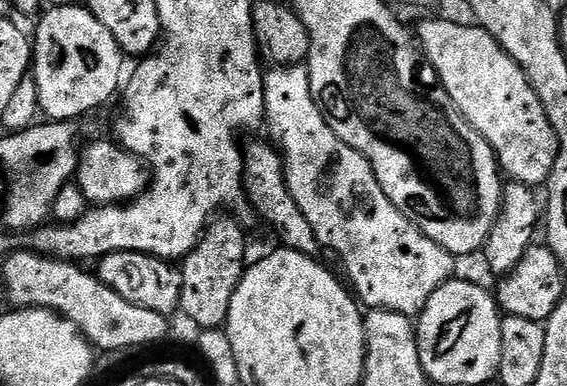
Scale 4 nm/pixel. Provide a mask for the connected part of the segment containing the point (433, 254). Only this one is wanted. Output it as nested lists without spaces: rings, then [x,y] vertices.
[[[303,64],[275,66],[264,75],[265,86],[265,132],[268,132],[274,147],[282,155],[286,168],[288,189],[294,202],[319,242],[320,247],[337,252],[349,276],[352,291],[361,298],[368,309],[385,308],[412,318],[423,312],[433,291],[454,277],[456,257],[437,246],[411,220],[405,218],[385,194],[377,182],[371,164],[357,150],[353,150],[329,126],[323,111],[313,98],[309,86],[309,74]]]

